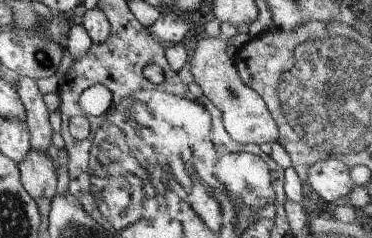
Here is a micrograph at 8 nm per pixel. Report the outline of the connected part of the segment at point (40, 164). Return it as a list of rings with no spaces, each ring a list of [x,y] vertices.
[[[30,148],[17,166],[21,184],[33,200],[41,197],[50,200],[56,194],[56,173],[47,153]]]

